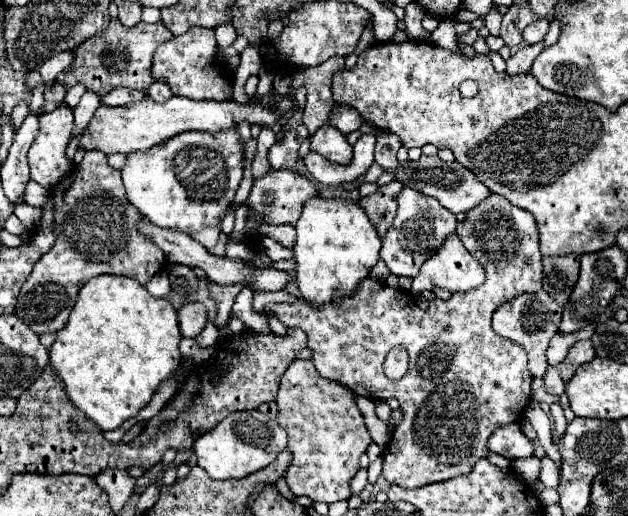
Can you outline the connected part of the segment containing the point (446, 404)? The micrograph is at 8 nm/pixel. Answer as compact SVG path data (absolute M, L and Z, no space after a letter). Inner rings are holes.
M491 194L487 200L483 200L479 206L475 206L473 210L467 212L467 218L457 224L457 236L459 240L463 242L463 246L485 266L485 272L487 272L487 280L475 288L475 290L469 290L469 292L455 292L449 300L433 300L429 310L421 310L419 306L414 302L414 298L410 294L399 294L399 308L397 308L397 290L395 288L389 288L385 284L379 284L379 280L373 280L373 278L367 278L363 280L363 284L359 284L357 292L351 294L351 296L343 296L339 300L331 300L331 304L323 304L323 308L311 308L311 304L307 304L307 300L297 300L293 304L267 304L265 306L265 312L273 312L285 326L299 326L301 330L307 332L307 338L309 338L309 348L313 350L313 362L315 362L315 368L317 372L323 376L323 378L329 378L329 380L337 380L341 384L347 384L353 392L357 392L359 396L367 396L367 398L375 398L375 400L387 400L387 398L397 398L401 402L401 408L403 408L403 422L395 428L393 432L393 438L391 438L391 444L387 446L387 452L383 456L383 476L387 478L387 482L395 484L395 486L401 486L405 490L411 490L411 488L421 488L425 484L433 484L433 482L441 482L441 480L449 480L449 478L455 478L455 476L461 476L461 474L469 474L471 468L475 466L475 462L479 458L485 458L487 456L487 438L491 436L493 430L497 430L497 426L503 426L503 424L511 424L511 422L517 422L525 410L525 406L529 404L529 394L531 394L531 376L529 376L529 370L527 370L527 354L523 352L523 348L519 348L517 344L513 344L511 340L507 338L501 338L493 332L491 328L491 316L493 312L505 304L507 300L513 300L515 296L519 294L535 294L543 288L541 284L541 272L543 272L543 266L541 266L541 250L539 250L539 236L537 236L537 226L535 226L535 218L531 214L527 214L525 210L521 208L515 208L507 198L499 196L499 194ZM391 346L405 346L407 352L409 352L409 370L407 374L401 378L401 380L389 380L385 374L383 374L383 360L385 360L385 352L389 352Z

